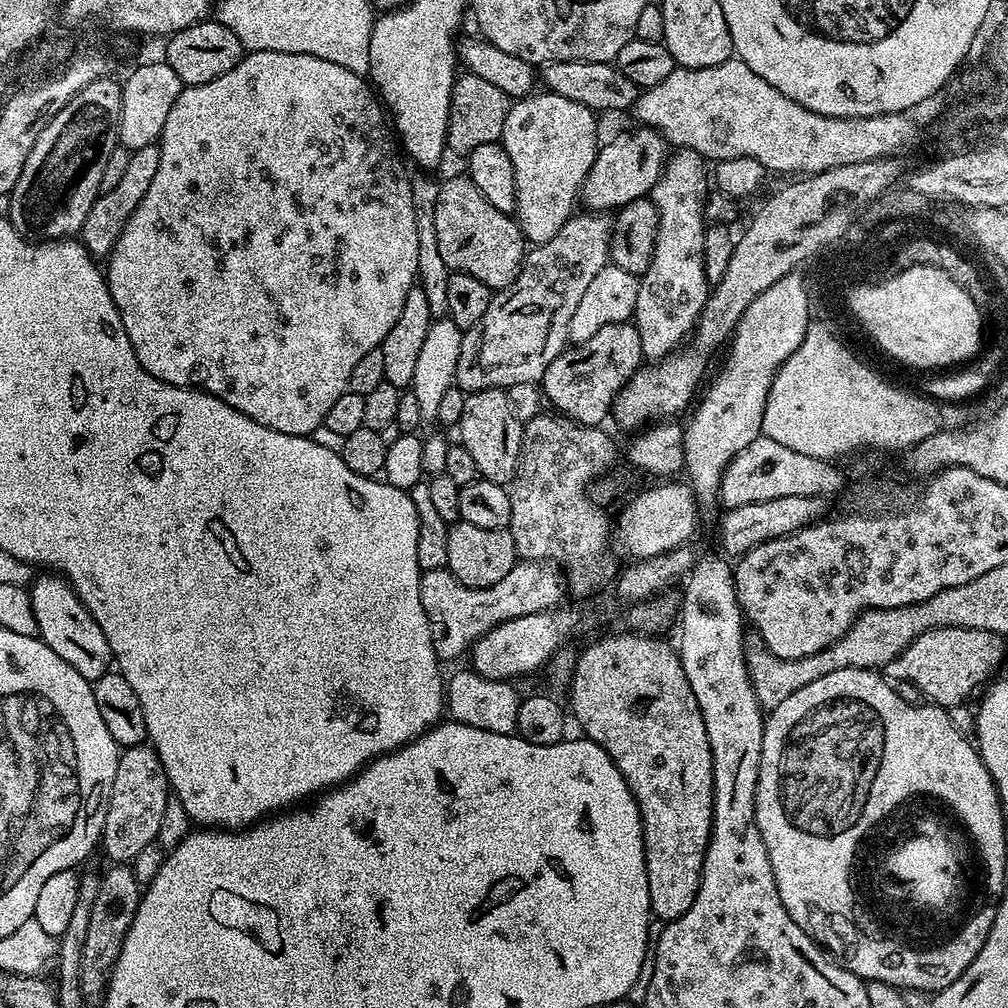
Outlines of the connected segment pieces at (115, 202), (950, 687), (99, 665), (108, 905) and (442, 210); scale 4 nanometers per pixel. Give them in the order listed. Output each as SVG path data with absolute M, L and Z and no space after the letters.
M157 143L133 149L128 155L125 173L122 174L121 181L114 186L113 190L103 192L97 197L80 231L81 243L88 252L92 253L93 257L104 258L112 251L124 229L125 222L129 220L130 214L137 209L138 204L150 188L150 183L153 182L154 176L158 172L159 162L161 162L161 152Z
M931 628L914 638L914 642L910 642L910 646L906 646L906 650L898 654L898 658L886 665L886 676L892 682L901 680L904 684L913 684L924 695L921 697L925 701L947 710L971 701L971 696L976 691L979 693L989 683L990 678L997 675L996 667L1004 660L1004 640L1003 635L984 632L980 628Z
M56 574L37 575L30 584L30 595L39 639L50 646L50 650L54 650L62 662L74 666L74 670L78 670L78 674L89 682L105 676L114 664L106 634L102 634L98 622L94 622L68 581Z
M111 865L107 874L101 875L98 897L90 914L90 925L83 943L83 954L79 960L80 995L87 1002L97 1003L107 989L112 966L121 952L122 942L130 922L137 912L142 895L142 886L133 875L129 865Z
M467 174L452 176L439 185L434 219L439 253L452 272L470 274L470 278L486 282L493 290L510 286L510 282L518 278L526 255L526 241L520 225L509 213L490 206L482 190L474 186Z

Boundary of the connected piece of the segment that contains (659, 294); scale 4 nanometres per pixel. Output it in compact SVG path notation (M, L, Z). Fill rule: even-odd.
M693 148L673 151L665 159L662 174L650 193L652 205L658 210L658 234L650 266L643 276L639 277L640 289L634 323L638 330L638 338L642 338L645 357L652 362L675 352L689 339L692 329L696 327L696 319L708 301L710 283L704 269L703 242L706 231L704 203L710 193L710 172L704 167L706 167L704 157L699 156Z

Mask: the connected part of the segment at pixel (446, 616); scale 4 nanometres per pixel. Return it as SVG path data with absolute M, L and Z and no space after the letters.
M528 562L523 567L524 573L521 576L507 576L492 588L462 586L462 582L458 582L458 578L454 578L447 567L429 572L421 571L422 610L426 610L426 618L432 631L432 646L441 661L456 660L463 652L465 655L476 640L482 638L482 634L498 627L503 620L548 610L557 603L555 600L560 596L560 580L562 584L561 573L548 562Z

